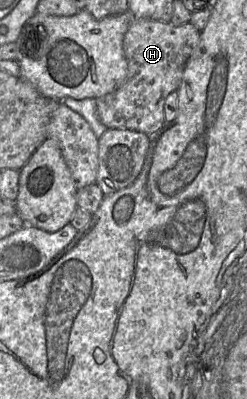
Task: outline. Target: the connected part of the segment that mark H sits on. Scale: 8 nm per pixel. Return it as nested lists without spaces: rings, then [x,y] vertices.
[[[135,18],[127,30],[123,49],[127,60],[127,75],[114,91],[95,98],[99,120],[108,129],[128,129],[153,136],[165,124],[164,104],[167,96],[177,91],[183,78],[186,63],[200,39],[201,31],[193,24],[172,25],[159,19]]]

